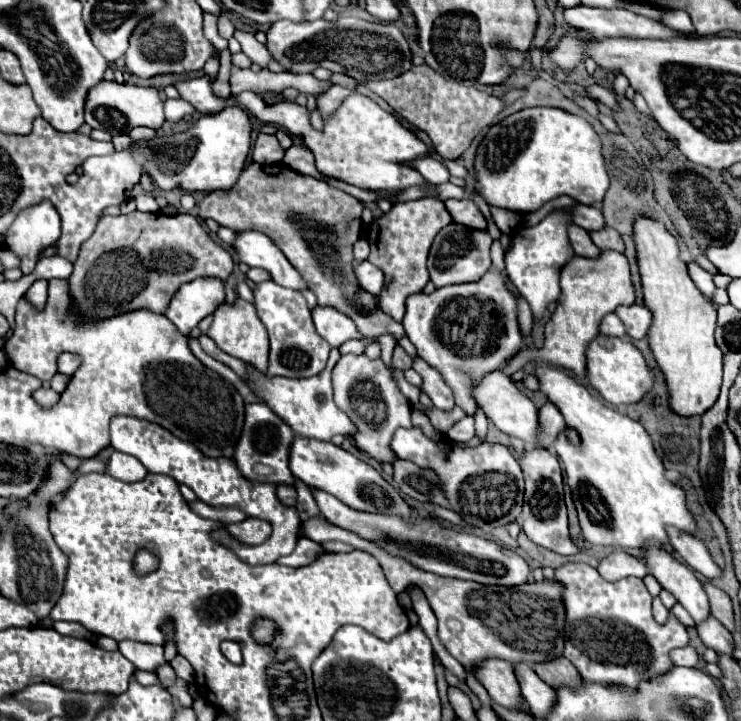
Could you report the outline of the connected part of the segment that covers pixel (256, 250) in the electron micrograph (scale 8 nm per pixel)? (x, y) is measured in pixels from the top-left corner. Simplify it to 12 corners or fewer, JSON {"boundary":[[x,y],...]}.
{"boundary":[[261,232],[237,234],[239,262],[263,268],[283,288],[307,282]]}

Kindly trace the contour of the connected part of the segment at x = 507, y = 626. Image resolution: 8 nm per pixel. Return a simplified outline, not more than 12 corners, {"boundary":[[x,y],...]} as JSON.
{"boundary":[[321,518],[315,542],[373,555],[391,588],[419,586],[447,652],[555,660],[565,644],[561,584],[483,586],[423,572]]}

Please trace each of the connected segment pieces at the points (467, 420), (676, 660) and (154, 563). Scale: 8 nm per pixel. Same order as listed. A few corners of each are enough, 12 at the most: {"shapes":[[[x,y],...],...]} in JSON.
{"shapes":[[[463,417],[447,432],[449,440],[469,442],[475,436],[474,418]],[[693,646],[669,652],[675,666],[699,666]],[[139,550],[133,560],[135,574],[157,570],[159,560],[149,550]]]}

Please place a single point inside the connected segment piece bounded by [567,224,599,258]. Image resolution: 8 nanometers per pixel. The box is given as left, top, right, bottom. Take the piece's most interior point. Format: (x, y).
(579, 239)

